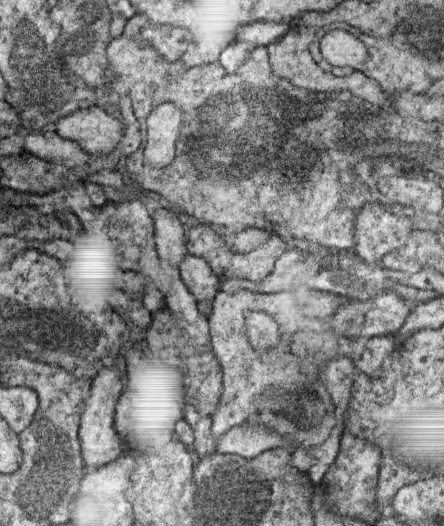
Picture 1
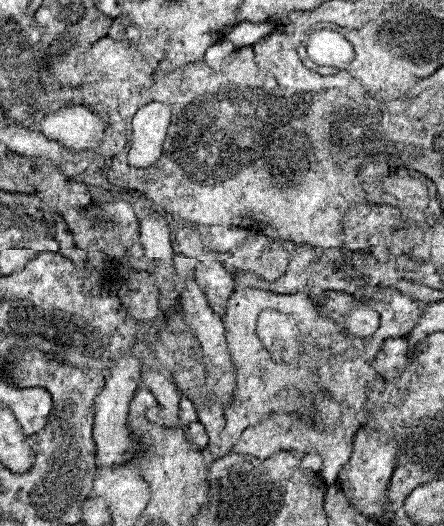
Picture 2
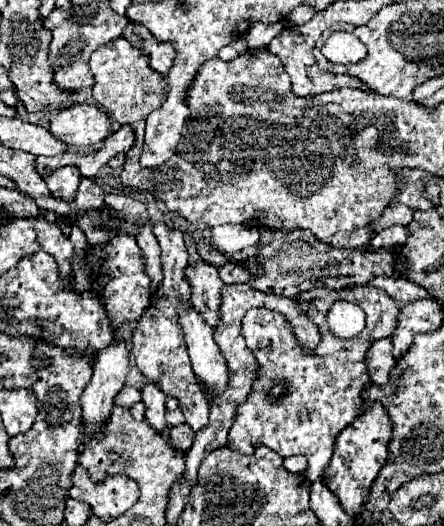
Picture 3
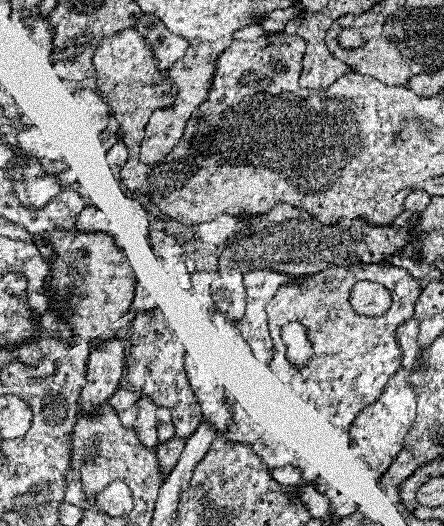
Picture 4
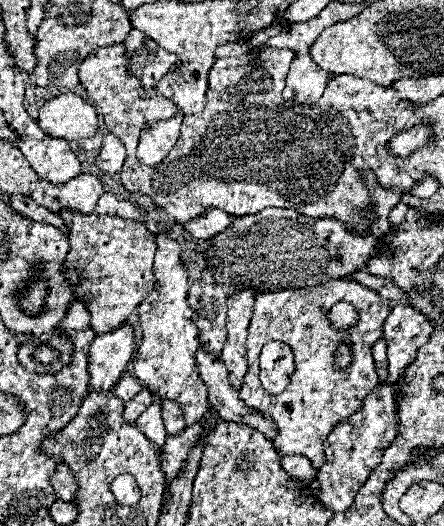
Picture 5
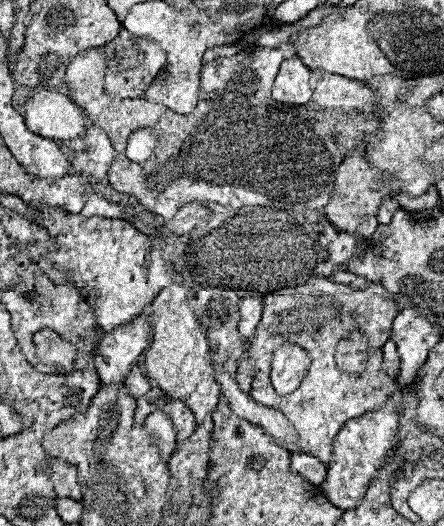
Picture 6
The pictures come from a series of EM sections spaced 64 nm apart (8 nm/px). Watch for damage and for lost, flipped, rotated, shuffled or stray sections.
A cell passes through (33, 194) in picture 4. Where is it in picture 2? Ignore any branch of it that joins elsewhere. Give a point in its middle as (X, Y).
(53, 190)

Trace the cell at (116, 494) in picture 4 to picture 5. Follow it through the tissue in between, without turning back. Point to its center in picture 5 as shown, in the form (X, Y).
(127, 492)

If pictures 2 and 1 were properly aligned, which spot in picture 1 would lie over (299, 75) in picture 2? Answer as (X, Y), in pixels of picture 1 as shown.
(313, 76)

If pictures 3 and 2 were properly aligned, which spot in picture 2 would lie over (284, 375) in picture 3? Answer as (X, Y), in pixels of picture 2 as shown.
(298, 376)

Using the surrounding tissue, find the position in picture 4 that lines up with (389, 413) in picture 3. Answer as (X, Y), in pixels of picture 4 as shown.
(411, 397)

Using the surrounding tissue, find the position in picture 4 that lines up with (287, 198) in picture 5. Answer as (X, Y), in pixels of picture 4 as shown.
(295, 189)

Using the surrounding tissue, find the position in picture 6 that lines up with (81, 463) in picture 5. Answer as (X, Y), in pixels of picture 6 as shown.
(91, 462)

